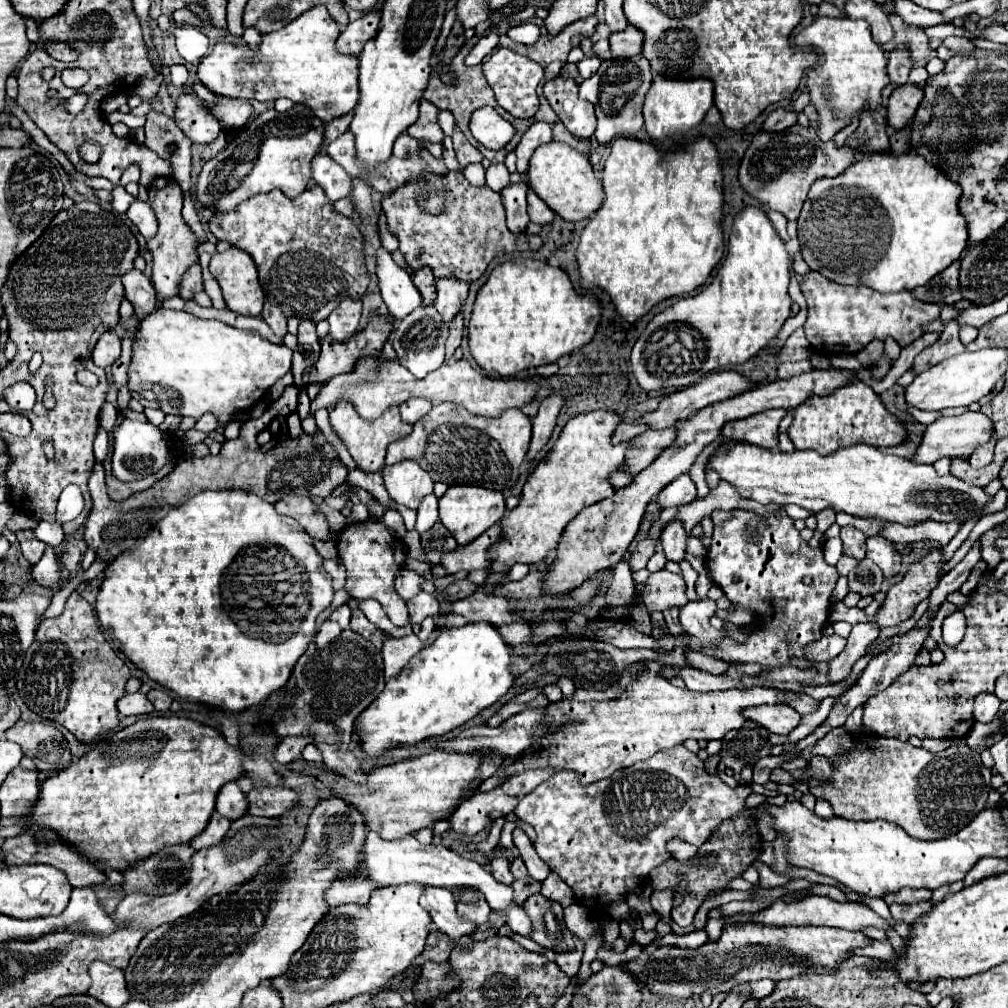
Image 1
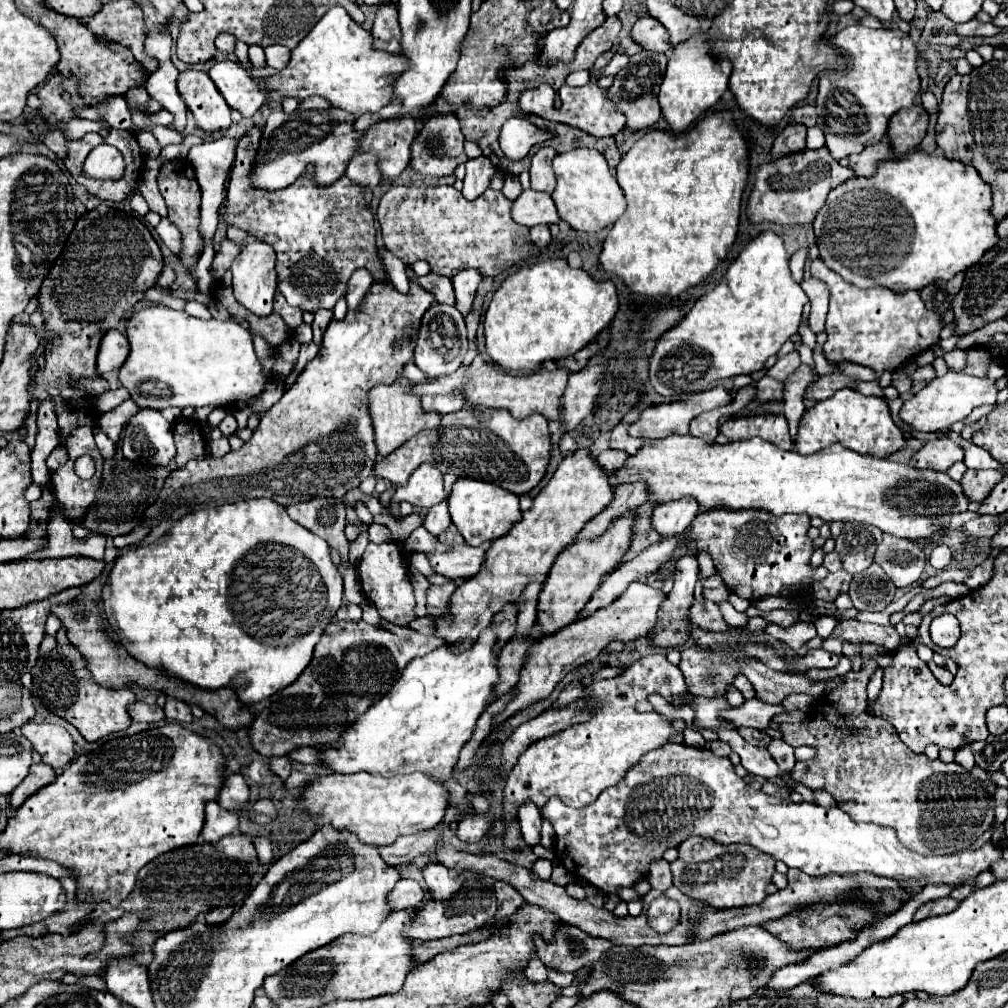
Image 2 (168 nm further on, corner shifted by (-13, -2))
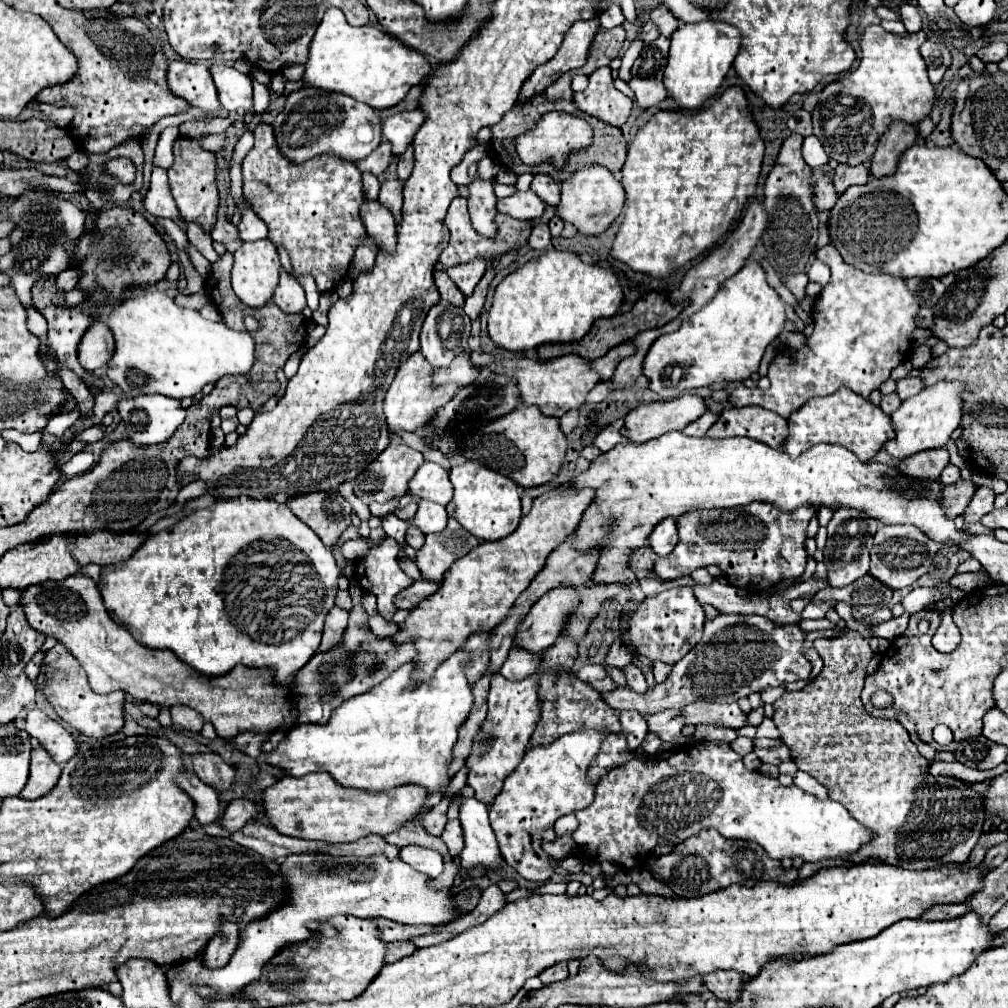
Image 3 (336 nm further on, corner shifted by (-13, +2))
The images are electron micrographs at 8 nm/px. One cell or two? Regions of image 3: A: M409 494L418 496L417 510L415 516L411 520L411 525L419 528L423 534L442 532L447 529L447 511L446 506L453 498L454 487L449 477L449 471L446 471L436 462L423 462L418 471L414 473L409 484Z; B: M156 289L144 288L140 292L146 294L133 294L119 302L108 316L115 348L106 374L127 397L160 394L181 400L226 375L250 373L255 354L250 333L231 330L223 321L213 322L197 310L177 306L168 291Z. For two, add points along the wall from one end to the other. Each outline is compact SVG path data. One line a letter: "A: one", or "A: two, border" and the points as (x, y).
A: two, border (420, 499), (436, 501), (445, 507)
B: one

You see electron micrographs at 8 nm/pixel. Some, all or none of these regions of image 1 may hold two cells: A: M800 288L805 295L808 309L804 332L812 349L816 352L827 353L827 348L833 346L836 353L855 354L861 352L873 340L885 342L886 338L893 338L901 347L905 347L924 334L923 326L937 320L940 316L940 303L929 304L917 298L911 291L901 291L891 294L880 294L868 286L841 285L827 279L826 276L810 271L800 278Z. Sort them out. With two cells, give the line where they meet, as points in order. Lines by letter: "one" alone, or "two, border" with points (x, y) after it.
A: one

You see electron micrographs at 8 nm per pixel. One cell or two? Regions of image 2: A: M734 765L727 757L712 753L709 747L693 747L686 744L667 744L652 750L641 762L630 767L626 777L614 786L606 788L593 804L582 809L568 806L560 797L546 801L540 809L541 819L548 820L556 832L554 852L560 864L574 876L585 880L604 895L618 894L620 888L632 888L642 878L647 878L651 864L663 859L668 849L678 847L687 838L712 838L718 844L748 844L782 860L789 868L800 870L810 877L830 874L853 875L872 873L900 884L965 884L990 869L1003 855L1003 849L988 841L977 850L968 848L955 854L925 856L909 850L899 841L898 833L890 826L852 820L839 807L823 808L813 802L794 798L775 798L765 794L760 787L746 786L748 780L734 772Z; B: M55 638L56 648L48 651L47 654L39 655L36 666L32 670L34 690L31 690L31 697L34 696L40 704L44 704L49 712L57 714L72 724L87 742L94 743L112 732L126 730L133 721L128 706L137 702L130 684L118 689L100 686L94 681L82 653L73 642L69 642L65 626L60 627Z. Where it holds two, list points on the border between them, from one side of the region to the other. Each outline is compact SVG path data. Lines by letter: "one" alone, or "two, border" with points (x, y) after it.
A: one
B: one

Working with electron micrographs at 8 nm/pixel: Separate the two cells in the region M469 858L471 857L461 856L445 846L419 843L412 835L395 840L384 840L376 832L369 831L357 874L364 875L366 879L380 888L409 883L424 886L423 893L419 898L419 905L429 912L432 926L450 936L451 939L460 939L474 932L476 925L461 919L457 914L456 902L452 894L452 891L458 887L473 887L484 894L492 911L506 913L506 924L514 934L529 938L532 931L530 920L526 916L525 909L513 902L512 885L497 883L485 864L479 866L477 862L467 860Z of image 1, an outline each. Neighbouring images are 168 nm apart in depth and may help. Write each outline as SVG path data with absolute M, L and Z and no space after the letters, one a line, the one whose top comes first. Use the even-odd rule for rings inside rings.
M369 831L365 839L364 852L362 852L357 874L364 875L366 879L380 888L409 883L417 883L422 886L439 886L448 888L449 891L458 889L458 887L473 887L484 894L492 911L506 913L506 924L514 934L529 938L532 931L530 920L526 916L525 909L513 902L512 885L497 883L485 864L479 866L477 862L467 860L469 858L471 857L461 856L445 846L419 843L412 835L395 840L384 840L376 832Z
M424 886L419 905L429 912L432 926L451 939L460 939L474 932L476 925L461 919L457 914L456 902L448 888Z

